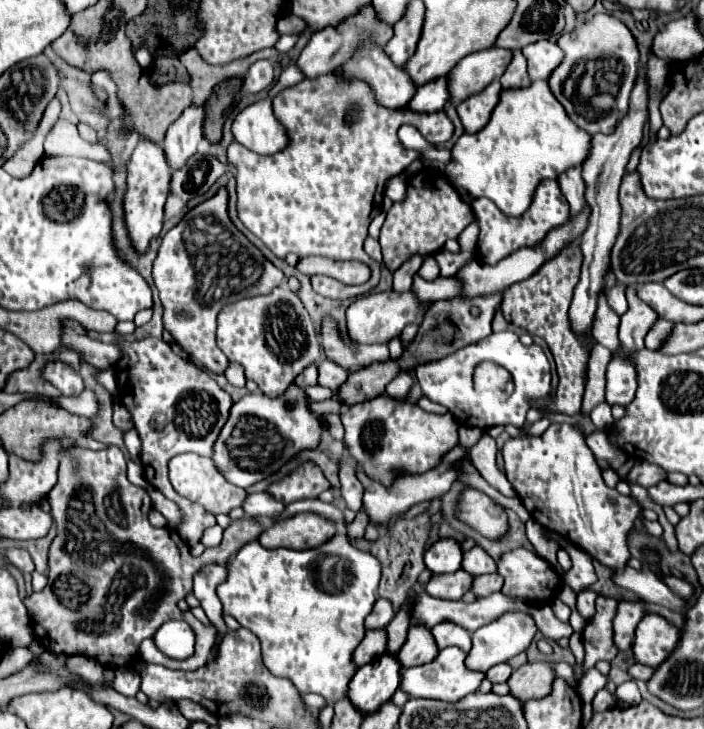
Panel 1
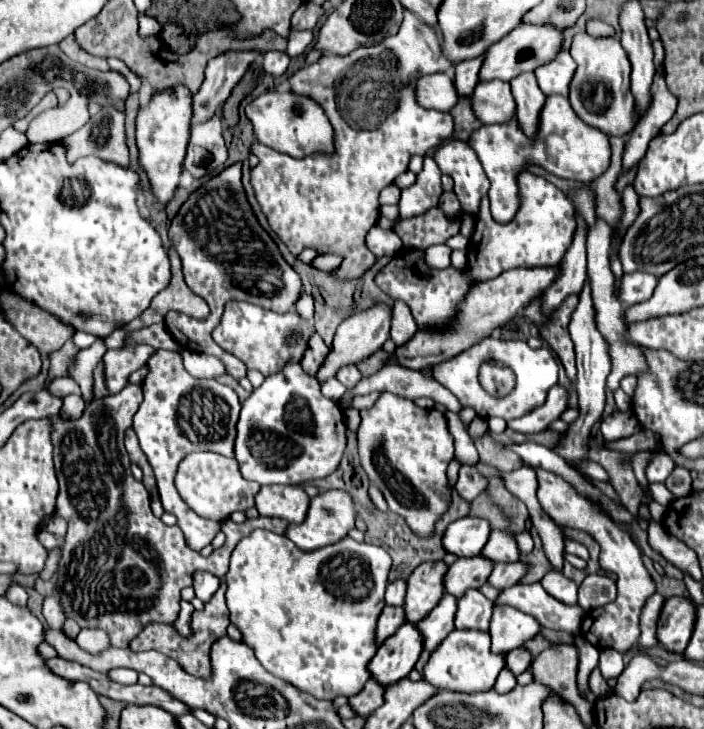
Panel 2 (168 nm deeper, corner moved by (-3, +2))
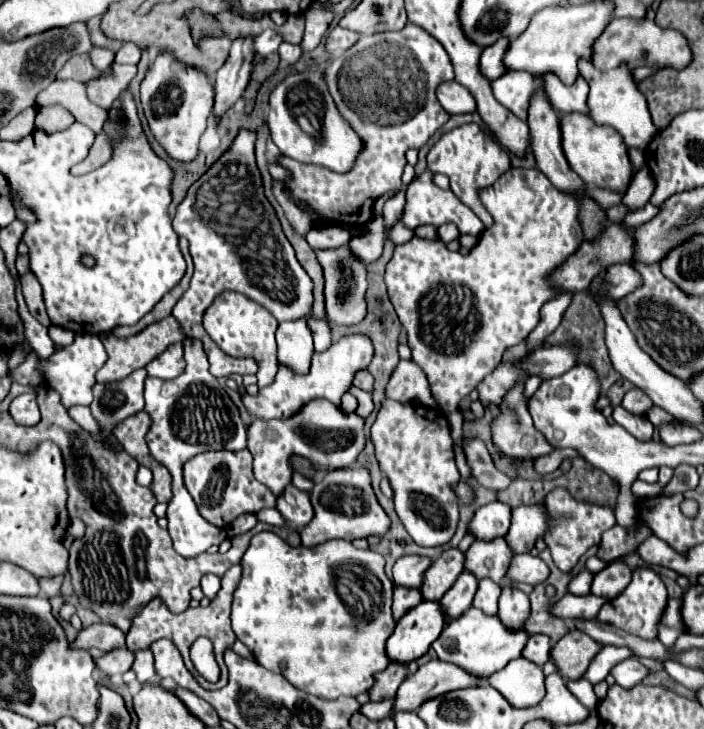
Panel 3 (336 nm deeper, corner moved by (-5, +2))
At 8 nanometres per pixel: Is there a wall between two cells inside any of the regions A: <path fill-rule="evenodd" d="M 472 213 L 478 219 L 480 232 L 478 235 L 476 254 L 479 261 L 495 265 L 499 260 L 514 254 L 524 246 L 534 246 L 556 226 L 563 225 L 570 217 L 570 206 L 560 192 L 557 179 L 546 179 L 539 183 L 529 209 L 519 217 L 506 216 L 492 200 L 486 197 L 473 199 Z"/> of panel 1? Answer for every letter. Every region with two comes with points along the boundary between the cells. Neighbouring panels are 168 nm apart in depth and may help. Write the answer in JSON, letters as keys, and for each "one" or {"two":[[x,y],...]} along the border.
{"A":"one"}

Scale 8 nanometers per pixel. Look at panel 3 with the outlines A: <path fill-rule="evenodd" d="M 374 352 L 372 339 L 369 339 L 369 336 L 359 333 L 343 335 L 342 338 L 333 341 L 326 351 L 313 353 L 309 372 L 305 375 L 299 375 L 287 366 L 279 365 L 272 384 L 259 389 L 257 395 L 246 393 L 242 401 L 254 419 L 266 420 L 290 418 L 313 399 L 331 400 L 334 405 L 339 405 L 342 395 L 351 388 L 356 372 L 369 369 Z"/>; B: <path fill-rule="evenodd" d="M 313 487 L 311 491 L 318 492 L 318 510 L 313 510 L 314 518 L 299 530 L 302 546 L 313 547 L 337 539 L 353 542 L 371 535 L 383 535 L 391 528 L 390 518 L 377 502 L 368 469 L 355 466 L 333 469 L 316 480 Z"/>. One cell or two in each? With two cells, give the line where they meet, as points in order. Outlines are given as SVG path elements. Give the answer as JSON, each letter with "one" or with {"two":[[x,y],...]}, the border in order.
{"A":"one","B":"one"}

